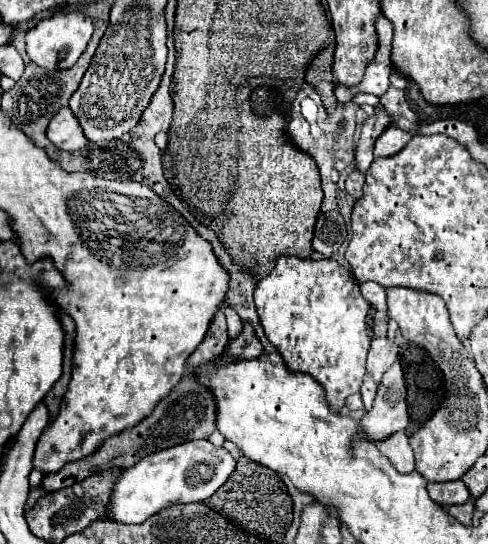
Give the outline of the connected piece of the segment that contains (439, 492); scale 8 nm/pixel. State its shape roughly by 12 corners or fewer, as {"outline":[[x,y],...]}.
{"outline":[[461,480],[427,484],[441,506],[465,504],[469,490]]}

